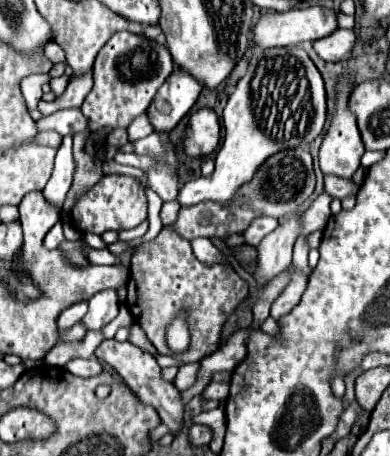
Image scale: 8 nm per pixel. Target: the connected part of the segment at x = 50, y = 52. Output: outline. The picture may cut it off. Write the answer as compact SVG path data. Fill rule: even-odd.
M50 41L44 48L45 56L53 63L57 64L66 60L64 50L55 42Z

